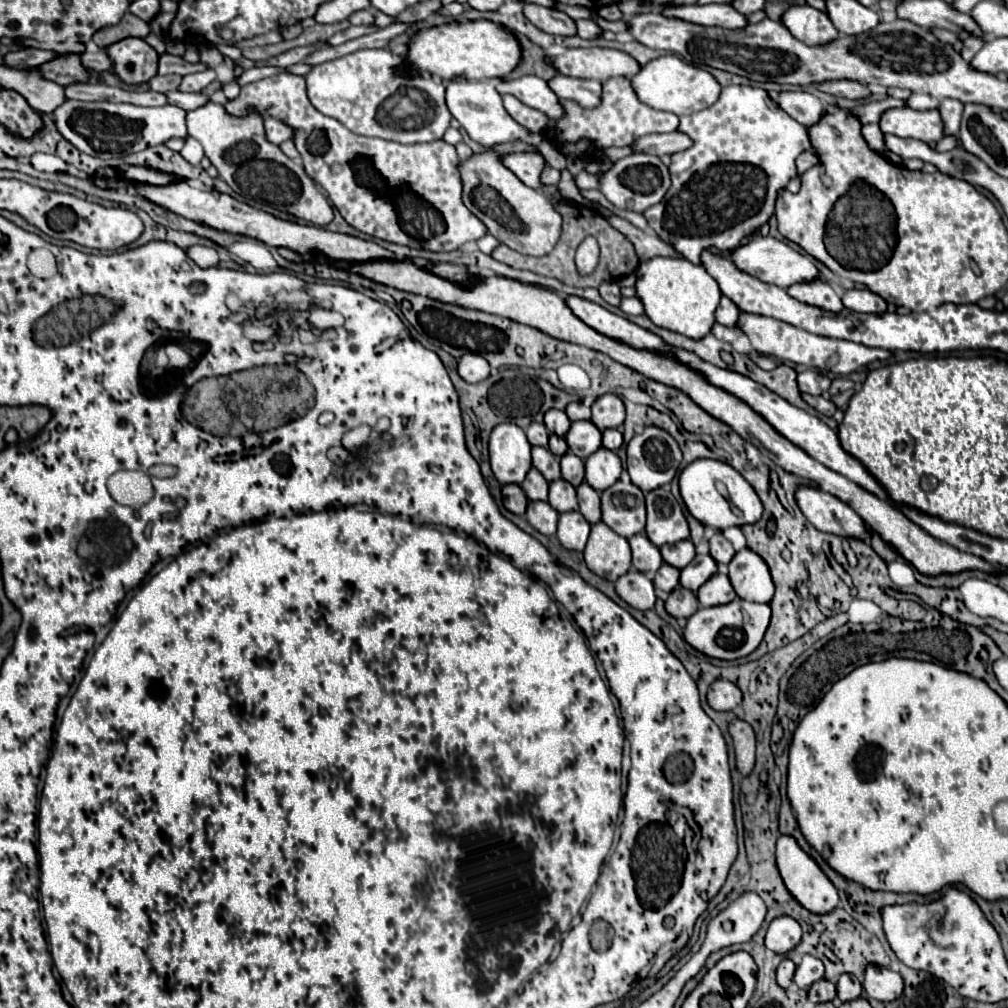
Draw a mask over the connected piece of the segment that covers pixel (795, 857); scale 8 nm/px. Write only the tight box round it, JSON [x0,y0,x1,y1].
[777,835,839,915]

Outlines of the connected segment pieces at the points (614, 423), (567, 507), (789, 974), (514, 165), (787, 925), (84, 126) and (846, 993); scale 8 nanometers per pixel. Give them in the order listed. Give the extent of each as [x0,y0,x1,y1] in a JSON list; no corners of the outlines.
[[591,395,625,431],[549,479,579,513],[777,959,795,989],[503,153,545,189],[765,917,801,955],[55,101,185,159],[837,973,863,1003]]

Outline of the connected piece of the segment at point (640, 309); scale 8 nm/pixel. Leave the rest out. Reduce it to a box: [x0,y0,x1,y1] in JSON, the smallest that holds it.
[619,295,645,315]

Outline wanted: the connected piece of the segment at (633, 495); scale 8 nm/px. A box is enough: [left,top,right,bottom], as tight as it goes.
[601,473,645,537]

